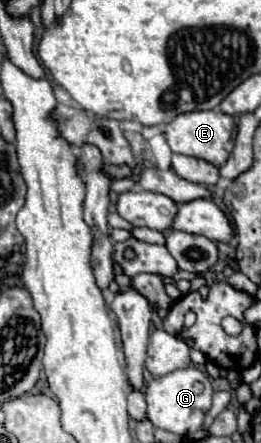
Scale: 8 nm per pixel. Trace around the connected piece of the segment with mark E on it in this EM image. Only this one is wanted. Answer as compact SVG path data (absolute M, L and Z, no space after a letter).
M193 111L193 113L181 113L171 123L167 123L165 139L173 153L205 159L219 167L227 161L229 149L233 147L233 131L235 131L235 117L215 111Z

